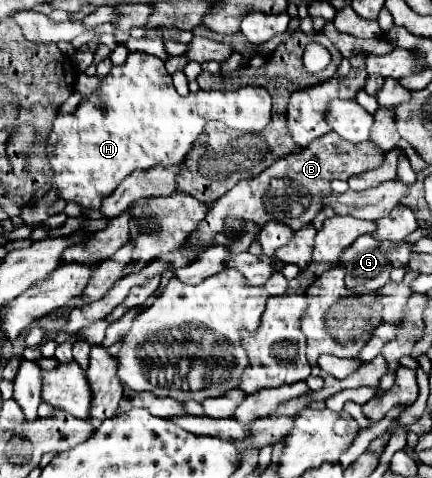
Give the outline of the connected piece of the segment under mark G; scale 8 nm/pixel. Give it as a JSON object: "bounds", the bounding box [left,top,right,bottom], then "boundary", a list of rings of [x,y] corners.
{"bounds":[339,234,413,296],"boundary":[[[369,234],[367,236],[359,236],[359,240],[355,240],[355,244],[351,244],[351,248],[347,248],[347,252],[343,252],[343,256],[339,258],[339,266],[347,268],[345,286],[355,296],[369,294],[371,290],[377,290],[383,284],[387,284],[389,272],[393,268],[405,266],[411,254],[413,254],[411,252],[411,244],[407,244],[407,242],[377,242]]]}

